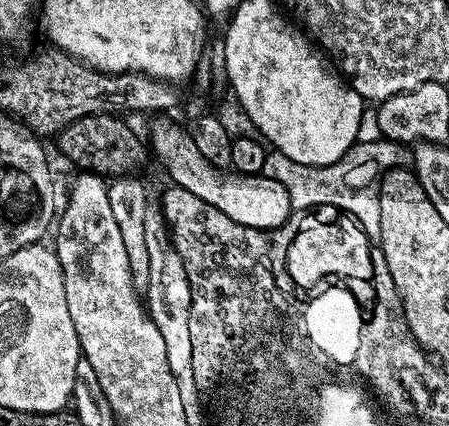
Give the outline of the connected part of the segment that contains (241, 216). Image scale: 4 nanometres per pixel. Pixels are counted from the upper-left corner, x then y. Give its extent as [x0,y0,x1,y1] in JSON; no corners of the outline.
[150,116,293,230]

